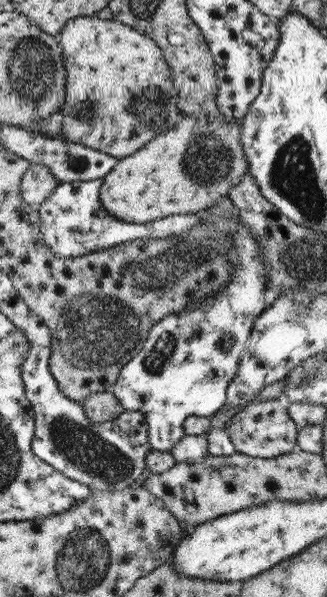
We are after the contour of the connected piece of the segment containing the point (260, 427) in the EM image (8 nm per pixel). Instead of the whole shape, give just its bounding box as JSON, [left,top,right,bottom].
[224,400,297,458]

